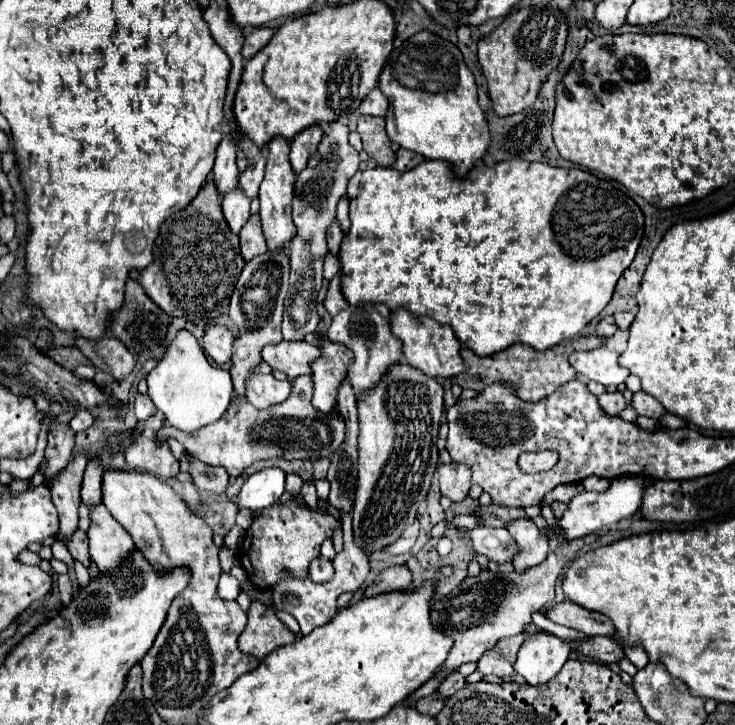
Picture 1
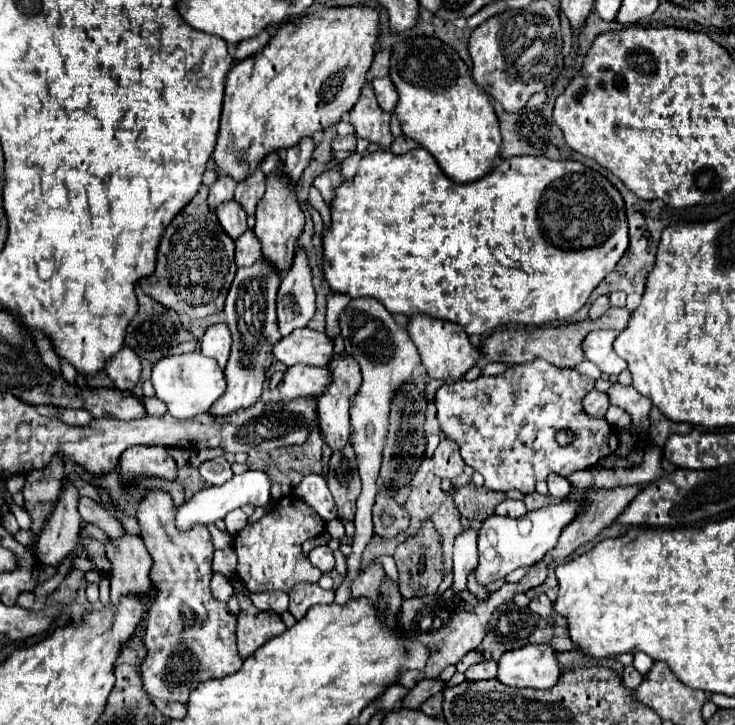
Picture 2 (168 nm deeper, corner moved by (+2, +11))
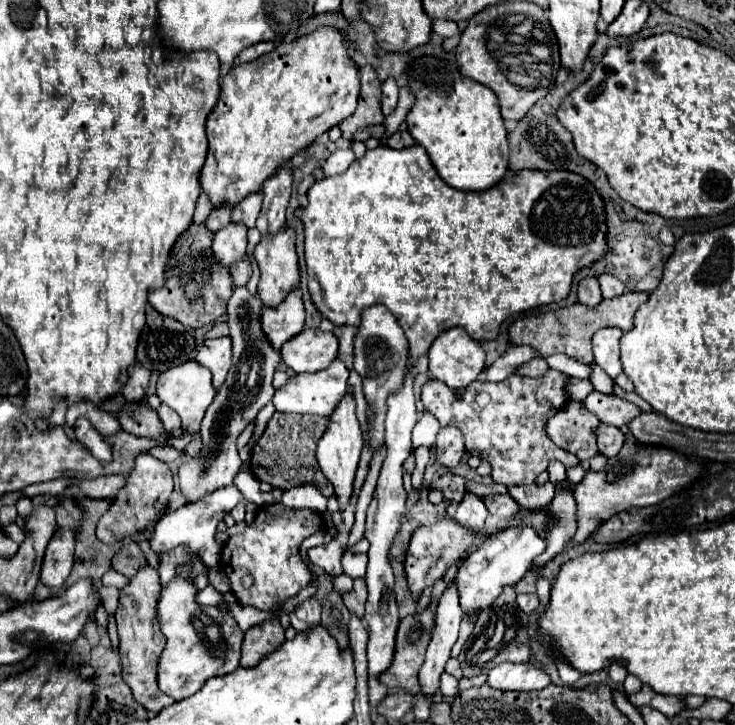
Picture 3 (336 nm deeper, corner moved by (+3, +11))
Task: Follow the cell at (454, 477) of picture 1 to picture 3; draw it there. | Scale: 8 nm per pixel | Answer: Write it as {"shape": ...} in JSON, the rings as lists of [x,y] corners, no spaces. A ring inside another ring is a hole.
{"shape":[[[454,425],[442,427],[436,437],[436,455],[438,455],[438,461],[442,467],[446,467],[446,469],[456,467],[466,455],[462,431],[454,429]]]}

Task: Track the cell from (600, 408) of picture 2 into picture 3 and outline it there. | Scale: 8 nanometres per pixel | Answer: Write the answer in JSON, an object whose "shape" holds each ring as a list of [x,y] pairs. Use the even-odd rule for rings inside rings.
{"shape":[[[568,401],[546,423],[546,435],[554,445],[574,453],[580,461],[586,461],[598,453],[596,429],[600,421],[588,413],[580,401]]]}

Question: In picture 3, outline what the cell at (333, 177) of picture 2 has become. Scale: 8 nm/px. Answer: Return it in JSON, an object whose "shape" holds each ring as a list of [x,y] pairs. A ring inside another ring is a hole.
{"shape":[[[348,147],[348,149],[336,149],[336,151],[322,163],[324,175],[326,175],[326,177],[332,177],[332,175],[338,175],[338,173],[346,171],[354,159],[356,159],[356,157],[354,157],[354,151],[352,151],[350,147]]]}

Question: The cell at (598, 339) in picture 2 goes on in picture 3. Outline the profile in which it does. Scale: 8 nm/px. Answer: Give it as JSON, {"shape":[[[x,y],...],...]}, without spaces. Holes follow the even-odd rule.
{"shape":[[[600,329],[594,337],[592,337],[592,345],[594,345],[594,357],[596,357],[596,365],[600,365],[612,379],[616,379],[622,373],[622,365],[620,365],[620,347],[618,341],[622,337],[622,329]]]}

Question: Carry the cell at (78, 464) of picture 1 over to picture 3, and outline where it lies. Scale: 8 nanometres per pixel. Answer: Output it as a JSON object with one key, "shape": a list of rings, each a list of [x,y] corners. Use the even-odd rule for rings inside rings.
{"shape":[[[62,529],[52,535],[52,539],[46,547],[40,581],[50,591],[60,589],[70,575],[72,563],[74,563],[74,531]]]}

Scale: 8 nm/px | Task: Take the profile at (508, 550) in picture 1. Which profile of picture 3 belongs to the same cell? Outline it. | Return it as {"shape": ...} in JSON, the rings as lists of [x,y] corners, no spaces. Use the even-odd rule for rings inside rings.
{"shape":[[[524,525],[510,527],[502,533],[484,539],[484,543],[460,563],[454,577],[462,611],[466,615],[478,617],[482,609],[488,609],[496,601],[496,597],[502,593],[502,587],[516,585],[526,575],[534,557],[538,557],[544,549],[546,549],[546,541],[532,527],[524,527]]]}

